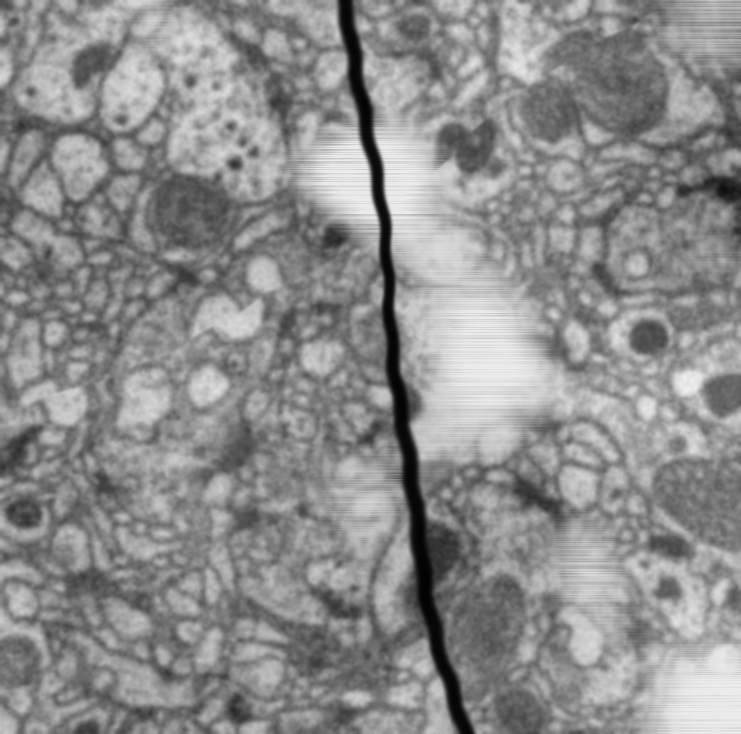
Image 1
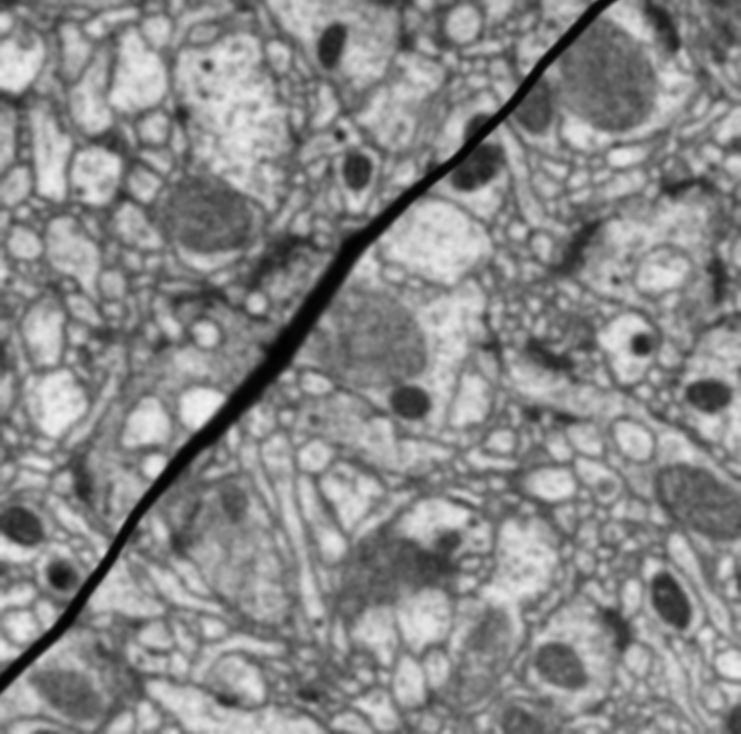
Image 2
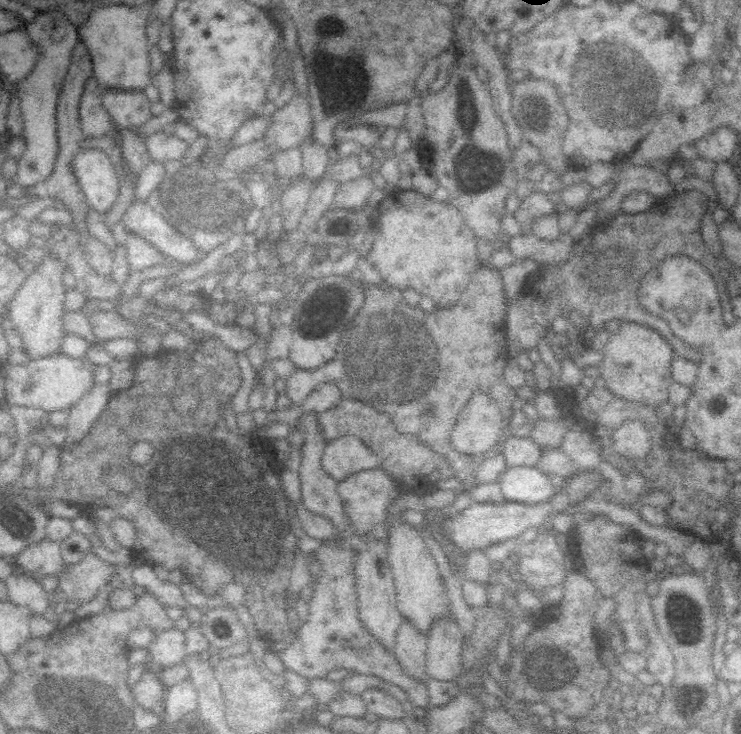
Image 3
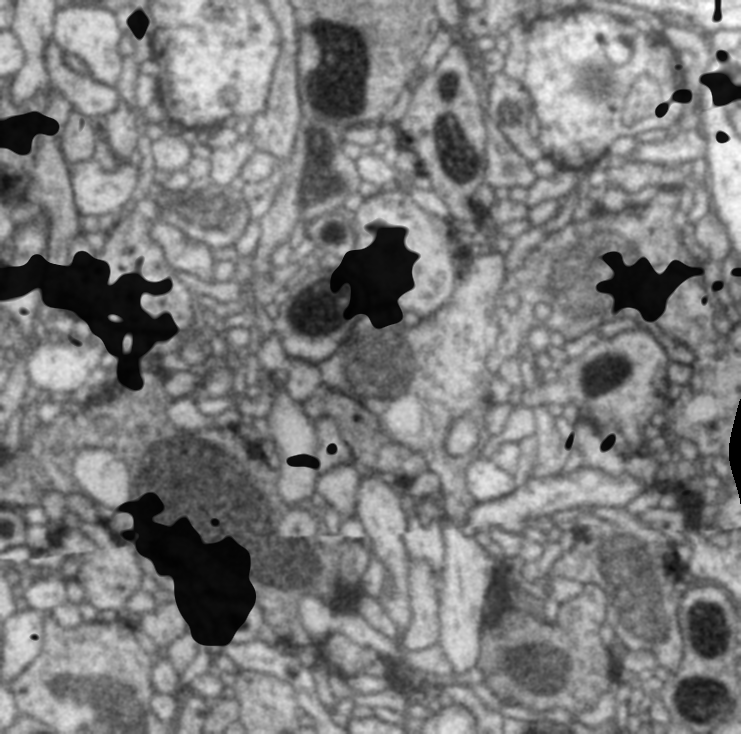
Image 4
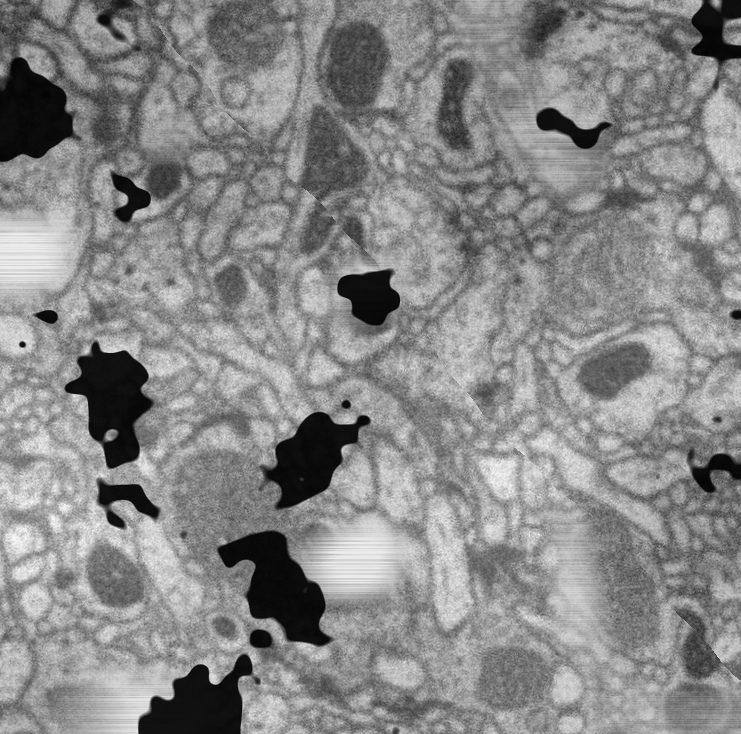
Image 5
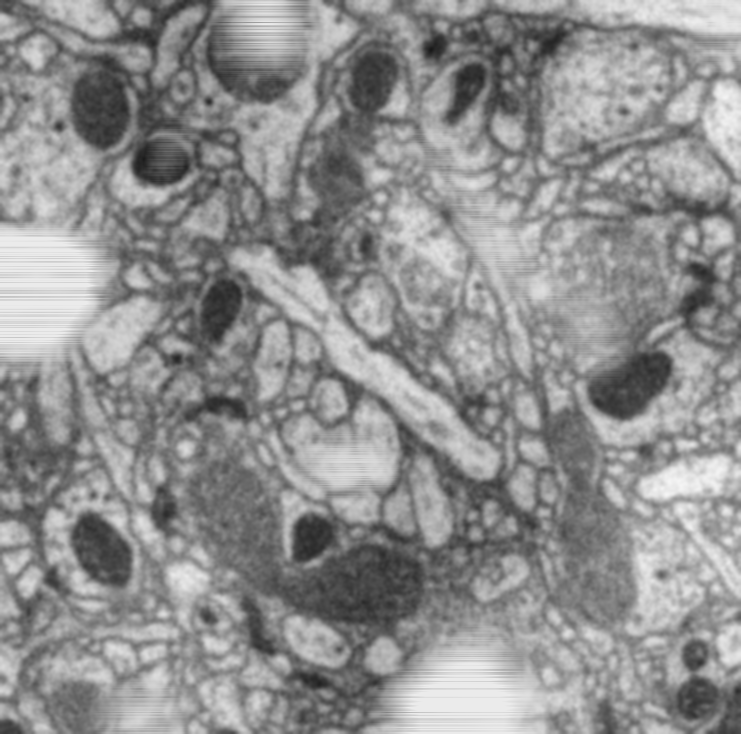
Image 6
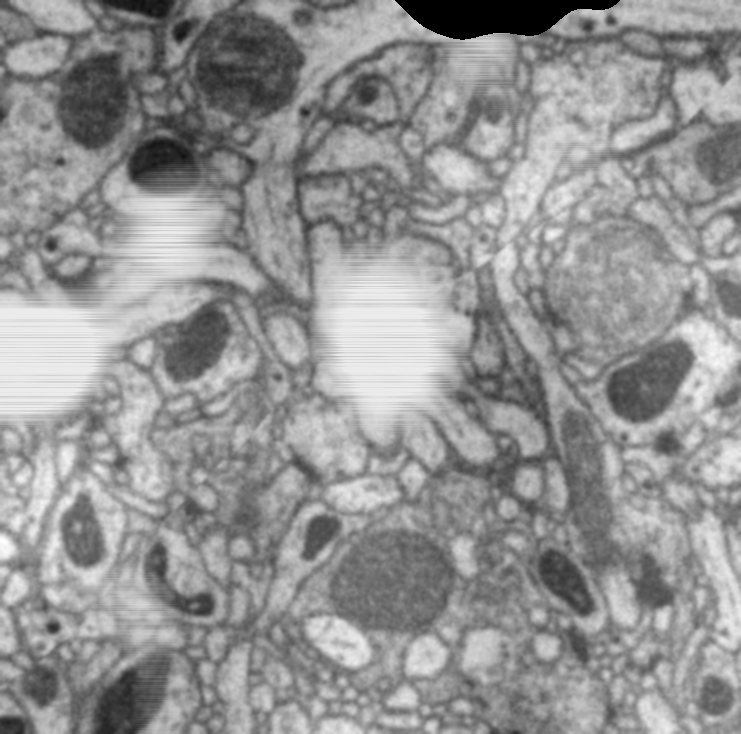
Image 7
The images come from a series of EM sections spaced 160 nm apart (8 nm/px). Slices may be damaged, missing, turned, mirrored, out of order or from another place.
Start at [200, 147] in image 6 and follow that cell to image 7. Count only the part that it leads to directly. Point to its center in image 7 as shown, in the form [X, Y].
[233, 167]

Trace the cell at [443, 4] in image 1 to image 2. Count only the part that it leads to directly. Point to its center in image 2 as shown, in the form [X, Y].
[498, 2]

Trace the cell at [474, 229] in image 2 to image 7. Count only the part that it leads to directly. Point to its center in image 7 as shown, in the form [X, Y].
[421, 269]

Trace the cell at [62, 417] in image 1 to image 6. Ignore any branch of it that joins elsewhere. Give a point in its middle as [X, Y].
[109, 343]

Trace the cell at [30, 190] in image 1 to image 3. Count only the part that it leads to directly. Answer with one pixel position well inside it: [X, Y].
[55, 36]

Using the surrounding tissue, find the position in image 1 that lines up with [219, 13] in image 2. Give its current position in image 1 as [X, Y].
[213, 7]

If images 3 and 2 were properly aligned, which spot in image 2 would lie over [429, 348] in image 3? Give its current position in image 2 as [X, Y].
[419, 339]

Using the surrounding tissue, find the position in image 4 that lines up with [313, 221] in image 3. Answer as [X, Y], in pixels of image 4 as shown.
[296, 222]

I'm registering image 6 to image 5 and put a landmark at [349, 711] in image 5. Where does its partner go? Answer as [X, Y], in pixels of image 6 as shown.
[340, 701]

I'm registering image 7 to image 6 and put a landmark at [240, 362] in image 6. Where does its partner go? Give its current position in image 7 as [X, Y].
[231, 369]

